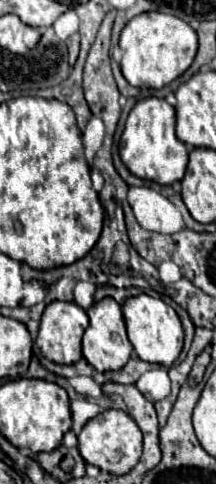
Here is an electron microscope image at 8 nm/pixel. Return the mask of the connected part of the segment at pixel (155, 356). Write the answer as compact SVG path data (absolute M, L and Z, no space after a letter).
M149 294L133 296L123 304L123 316L127 322L129 340L135 348L135 354L141 360L169 368L179 358L183 348L183 326L177 312L169 304L165 304L161 298L153 298Z

